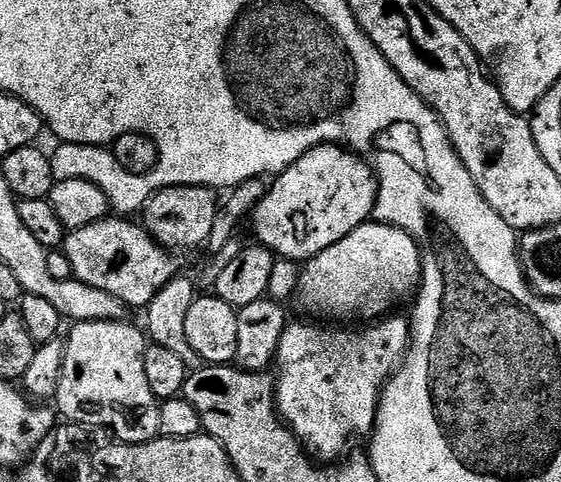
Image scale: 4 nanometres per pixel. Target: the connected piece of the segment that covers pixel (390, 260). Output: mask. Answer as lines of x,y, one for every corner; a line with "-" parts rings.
367,221
348,233
336,245
324,249
319,255
305,260
301,268
296,302
307,311
307,316
318,321
377,321
398,309
405,299
413,300
422,285
422,248
417,239
391,223

